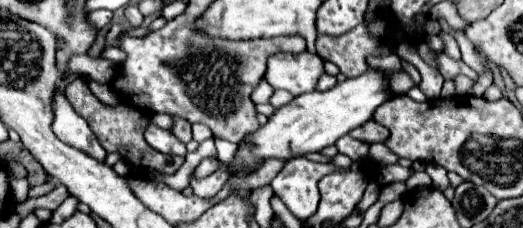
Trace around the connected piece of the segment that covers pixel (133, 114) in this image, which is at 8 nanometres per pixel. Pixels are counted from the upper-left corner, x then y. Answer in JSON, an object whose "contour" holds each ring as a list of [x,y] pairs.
{"contour":[[[80,78],[72,80],[66,90],[64,90],[66,98],[70,100],[70,104],[74,106],[74,110],[88,122],[88,126],[92,128],[92,132],[96,134],[96,138],[100,140],[102,148],[106,152],[118,152],[122,156],[122,160],[126,160],[126,164],[130,164],[132,168],[144,168],[144,170],[158,170],[158,172],[164,172],[164,174],[174,174],[184,158],[182,156],[168,156],[168,154],[162,154],[162,152],[156,152],[152,146],[148,146],[148,142],[144,140],[144,130],[148,128],[150,120],[146,114],[142,114],[140,110],[132,108],[132,106],[126,106],[126,104],[120,104],[116,108],[112,106],[106,106],[102,104],[90,90],[88,90],[88,84]]]}

